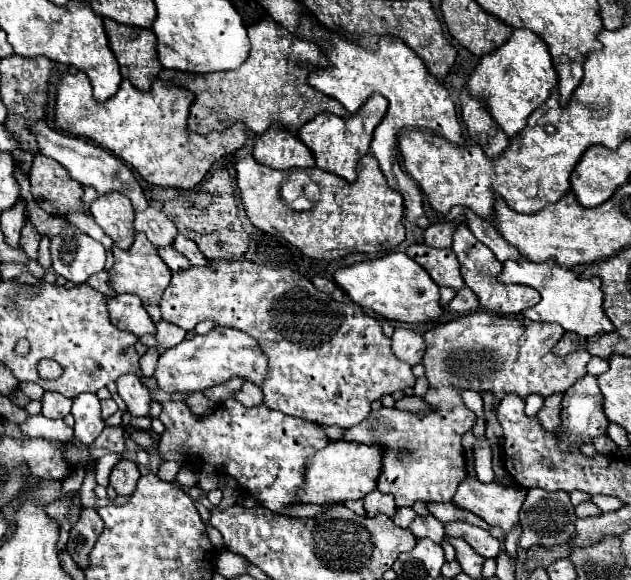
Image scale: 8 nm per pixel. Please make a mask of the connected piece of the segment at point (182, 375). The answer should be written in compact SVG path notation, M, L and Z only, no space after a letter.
M214 328L204 336L194 336L192 340L184 340L178 346L168 348L156 364L154 378L158 388L164 392L200 392L234 376L260 384L266 376L266 364L268 358L252 336L232 328Z

